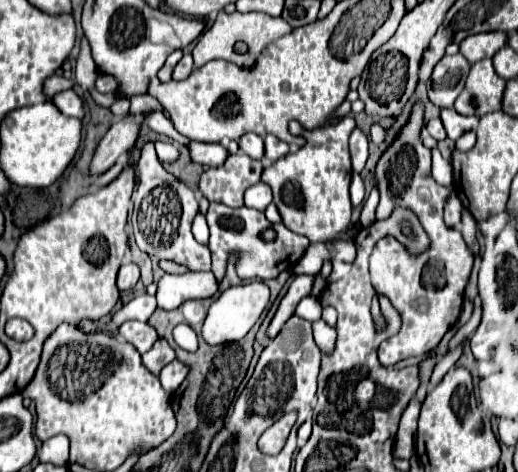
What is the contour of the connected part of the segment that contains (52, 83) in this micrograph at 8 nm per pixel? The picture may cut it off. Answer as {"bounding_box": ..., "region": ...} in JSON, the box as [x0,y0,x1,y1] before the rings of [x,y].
{"bounding_box":[43,75,71,97],"region":[[[51,75],[47,77],[45,85],[43,85],[43,93],[47,93],[47,97],[53,97],[53,93],[59,93],[63,89],[71,89],[71,81],[59,75]]]}

